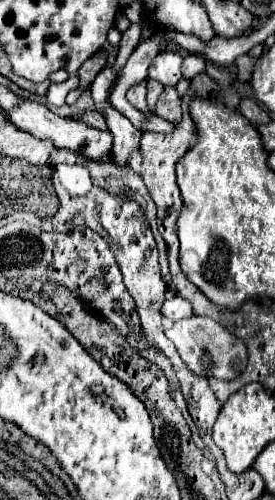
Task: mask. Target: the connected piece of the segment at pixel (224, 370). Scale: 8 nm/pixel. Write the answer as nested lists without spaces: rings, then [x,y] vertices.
[[[192,316],[182,322],[174,322],[172,326],[166,328],[166,336],[168,336],[168,340],[174,342],[180,358],[186,362],[186,366],[194,374],[202,374],[206,378],[214,376],[218,380],[228,382],[228,380],[238,378],[238,374],[242,374],[242,370],[246,368],[246,362],[248,362],[246,344],[242,340],[234,338],[234,334],[224,330],[224,326],[214,322],[212,318]]]

